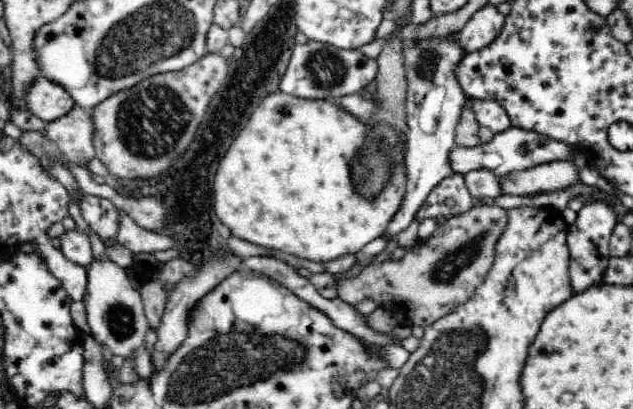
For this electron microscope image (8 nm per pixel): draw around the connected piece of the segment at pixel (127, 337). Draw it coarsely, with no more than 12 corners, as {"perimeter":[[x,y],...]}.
{"perimeter":[[91,262],[90,334],[125,357],[149,326],[123,268]]}

